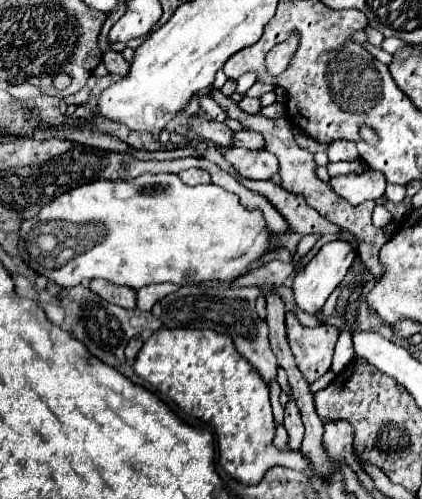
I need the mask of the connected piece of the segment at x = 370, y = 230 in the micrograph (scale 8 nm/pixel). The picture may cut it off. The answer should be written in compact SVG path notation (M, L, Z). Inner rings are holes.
M213 91L213 99L227 109L229 117L233 119L239 119L245 127L253 129L253 131L259 131L263 137L265 137L265 149L271 151L275 157L279 157L279 163L281 163L281 169L279 169L279 175L283 179L283 187L291 193L297 193L297 195L303 195L305 201L317 209L327 221L339 225L343 231L349 231L357 237L357 251L359 251L359 257L361 261L365 263L365 267L373 273L373 277L381 277L385 273L385 267L381 265L379 261L379 249L391 239L391 235L387 235L383 229L375 227L371 223L371 213L373 213L373 207L375 207L375 201L363 201L361 205L351 205L349 201L345 201L343 197L339 197L337 193L333 193L331 185L321 181L315 173L317 169L317 163L313 159L313 153L301 149L295 139L293 139L293 127L289 123L289 119L281 117L281 119L267 119L263 115L245 115L237 109L237 103L231 101L229 97L225 97L221 91Z

